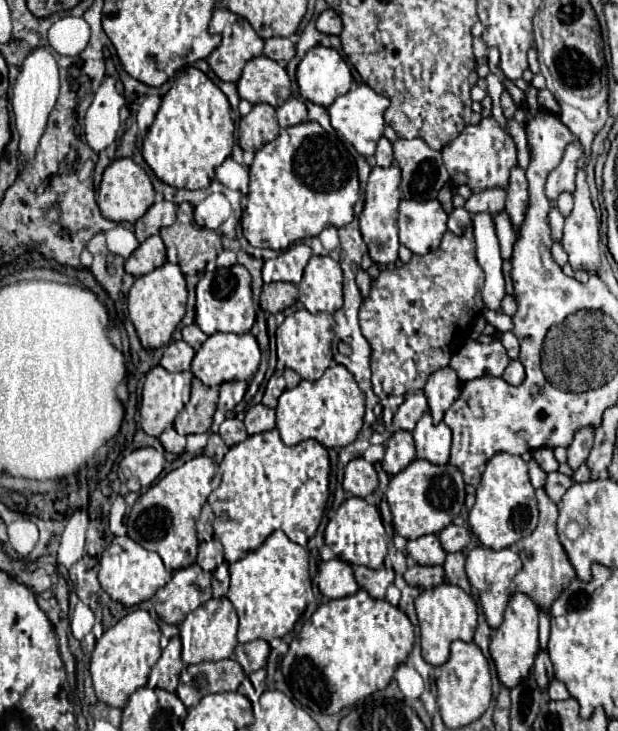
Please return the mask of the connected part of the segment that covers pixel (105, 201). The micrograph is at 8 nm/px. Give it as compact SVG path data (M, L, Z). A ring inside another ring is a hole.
M119 158L107 166L97 192L97 204L107 220L135 224L149 210L153 200L155 200L155 190L147 172L141 166L137 166L131 158Z

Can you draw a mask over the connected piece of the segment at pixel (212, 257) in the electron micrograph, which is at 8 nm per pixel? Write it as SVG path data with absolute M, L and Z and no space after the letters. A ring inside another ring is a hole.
M189 202L179 204L176 221L170 227L162 228L161 238L165 244L167 261L181 266L183 274L198 274L205 270L208 263L216 260L223 250L221 238L215 230L201 228L194 220L194 208Z

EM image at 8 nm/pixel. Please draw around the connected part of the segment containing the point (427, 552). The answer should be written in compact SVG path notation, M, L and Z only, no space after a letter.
M435 534L421 536L417 540L407 542L407 554L415 560L415 564L437 564L441 566L445 562L447 552L441 548Z

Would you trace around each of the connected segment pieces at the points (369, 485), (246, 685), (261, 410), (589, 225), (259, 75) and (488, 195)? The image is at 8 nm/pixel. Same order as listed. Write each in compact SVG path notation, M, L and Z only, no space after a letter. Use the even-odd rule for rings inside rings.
M363 458L351 460L345 468L345 478L343 478L343 490L349 494L355 494L359 498L369 496L375 488L379 486L377 472L373 464L369 464Z
M251 674L247 675L246 679L243 680L238 688L238 692L244 696L247 696L252 703L256 703L259 701L261 694L257 694L257 692L255 692L255 688L253 688L253 684L251 684L249 676L251 676Z
M263 404L253 406L245 416L245 428L247 428L247 434L259 434L265 430L273 430L275 428L275 410Z
M577 170L577 190L575 190L573 212L565 218L563 248L569 256L573 270L589 270L595 274L601 266L599 256L599 222L589 198L589 188L585 182L585 170Z
M257 56L245 64L237 88L243 100L265 102L275 108L291 96L291 80L285 68L267 56Z
M487 188L485 192L477 192L473 194L467 204L465 204L465 210L469 210L471 214L475 212L489 212L489 214L495 214L495 212L501 212L505 208L505 198L507 198L507 192L505 188Z

